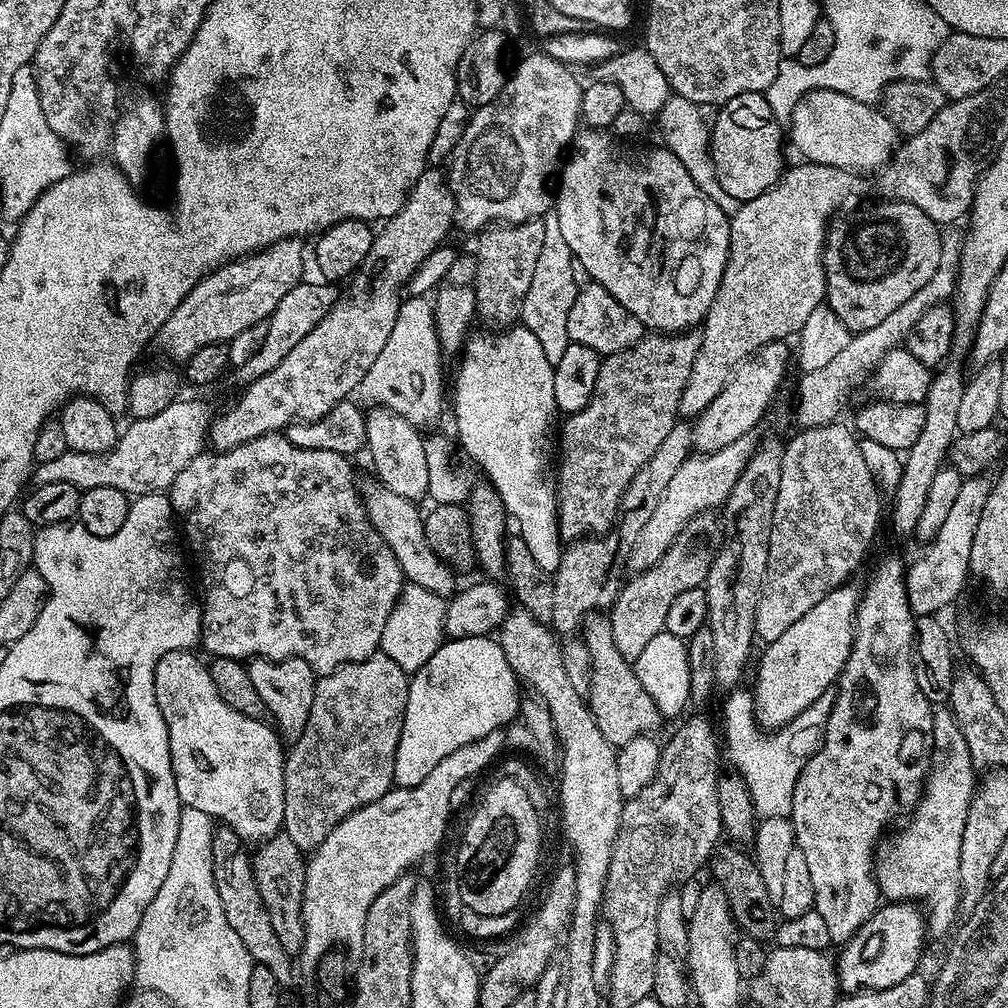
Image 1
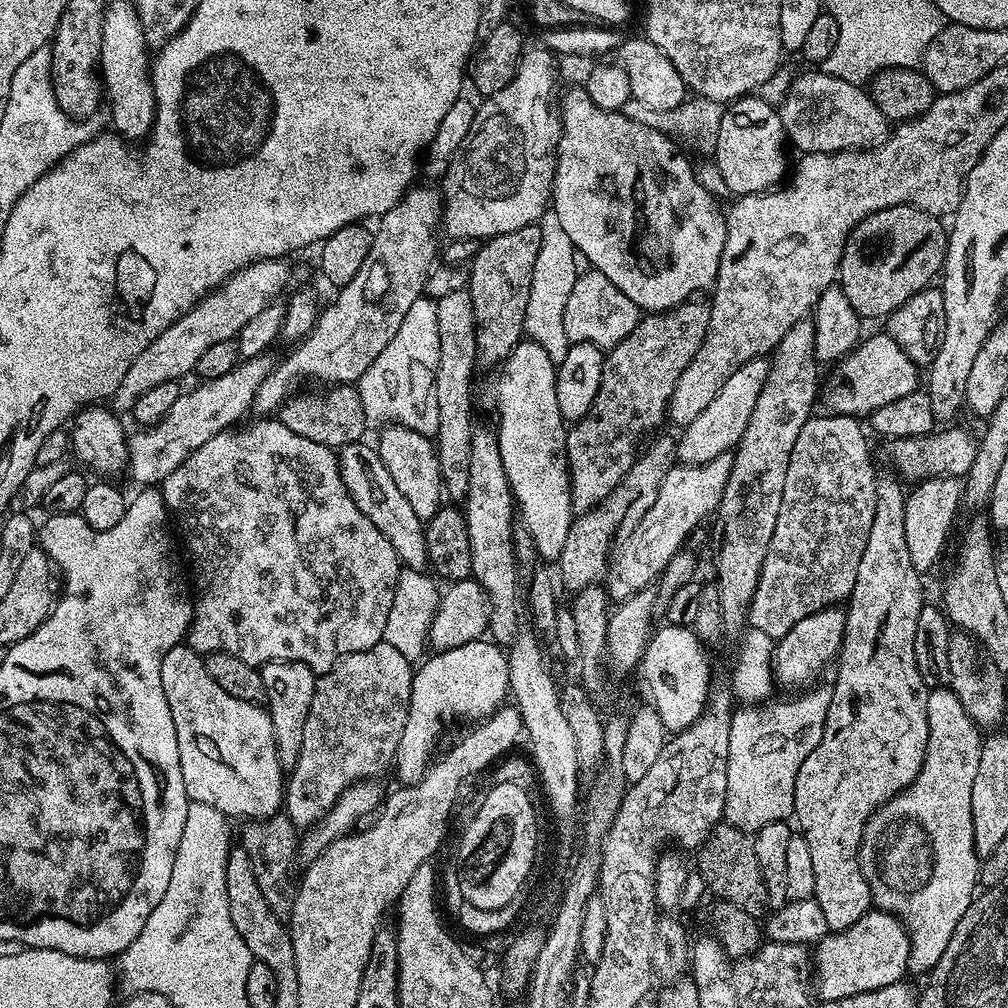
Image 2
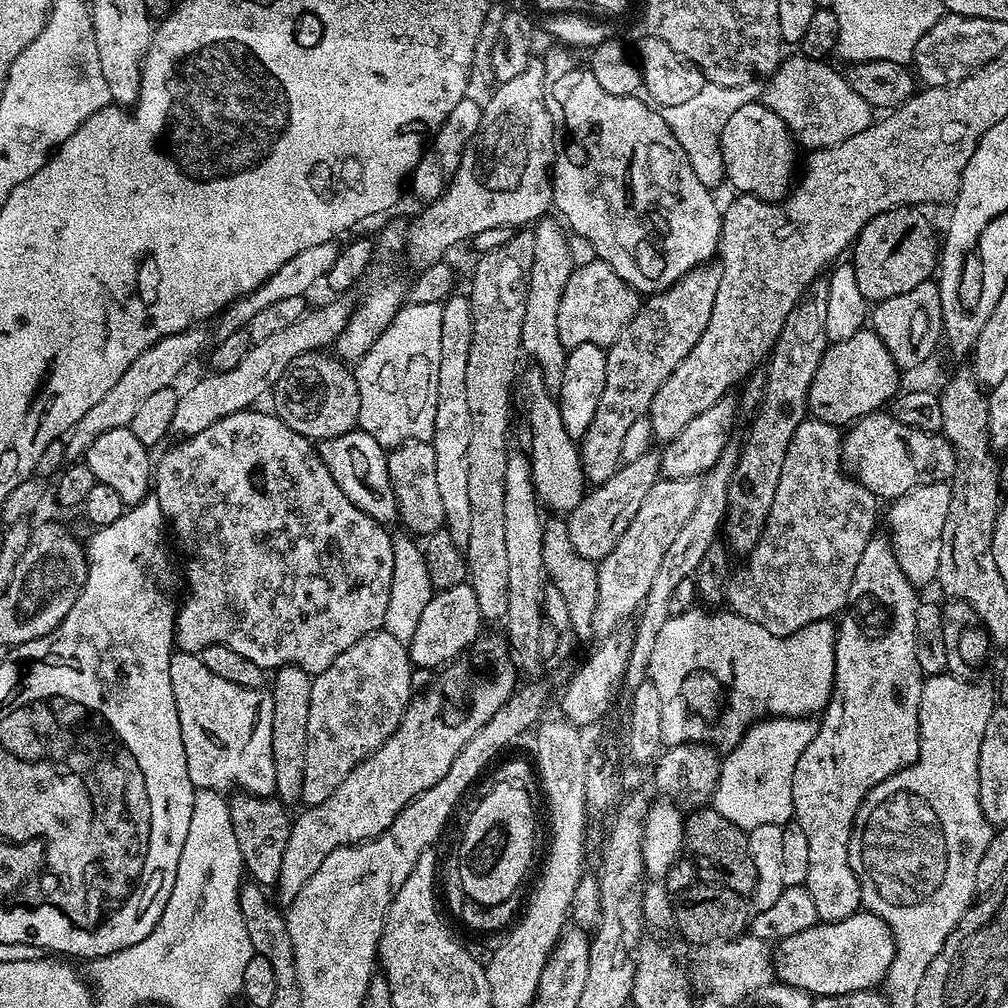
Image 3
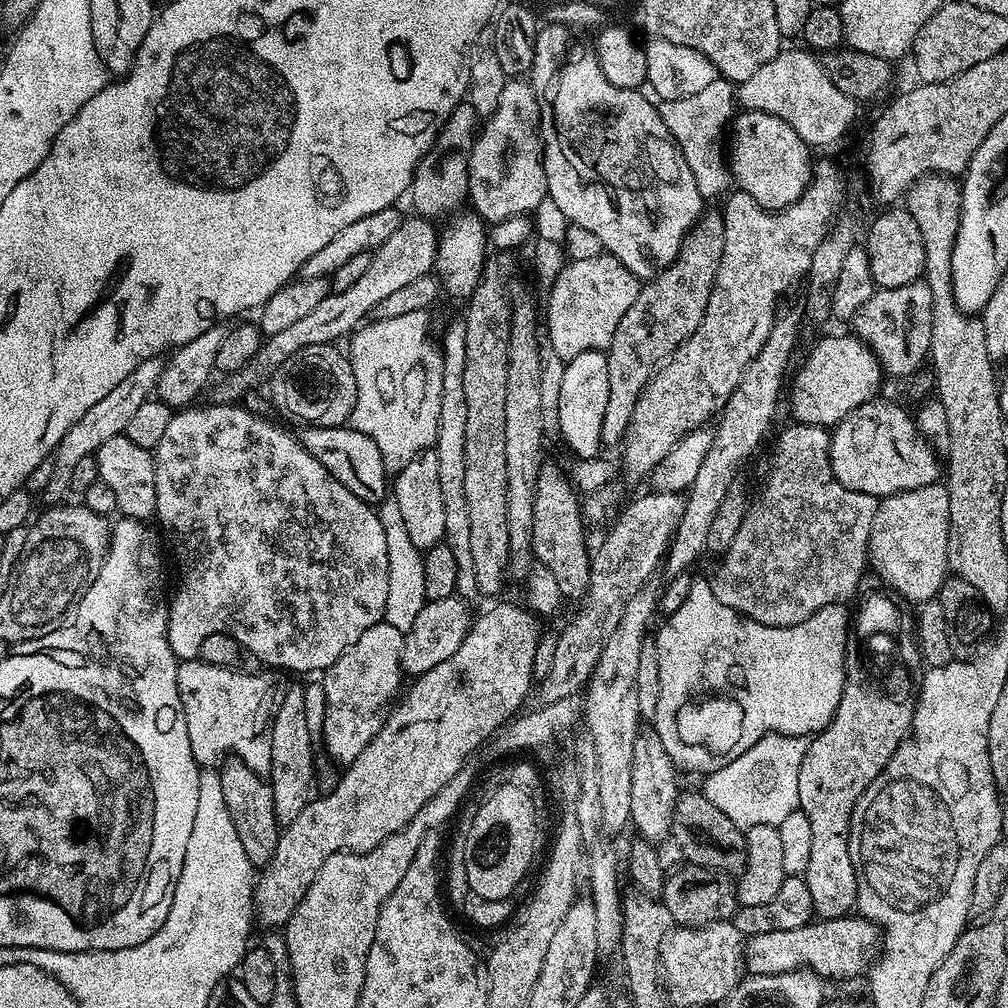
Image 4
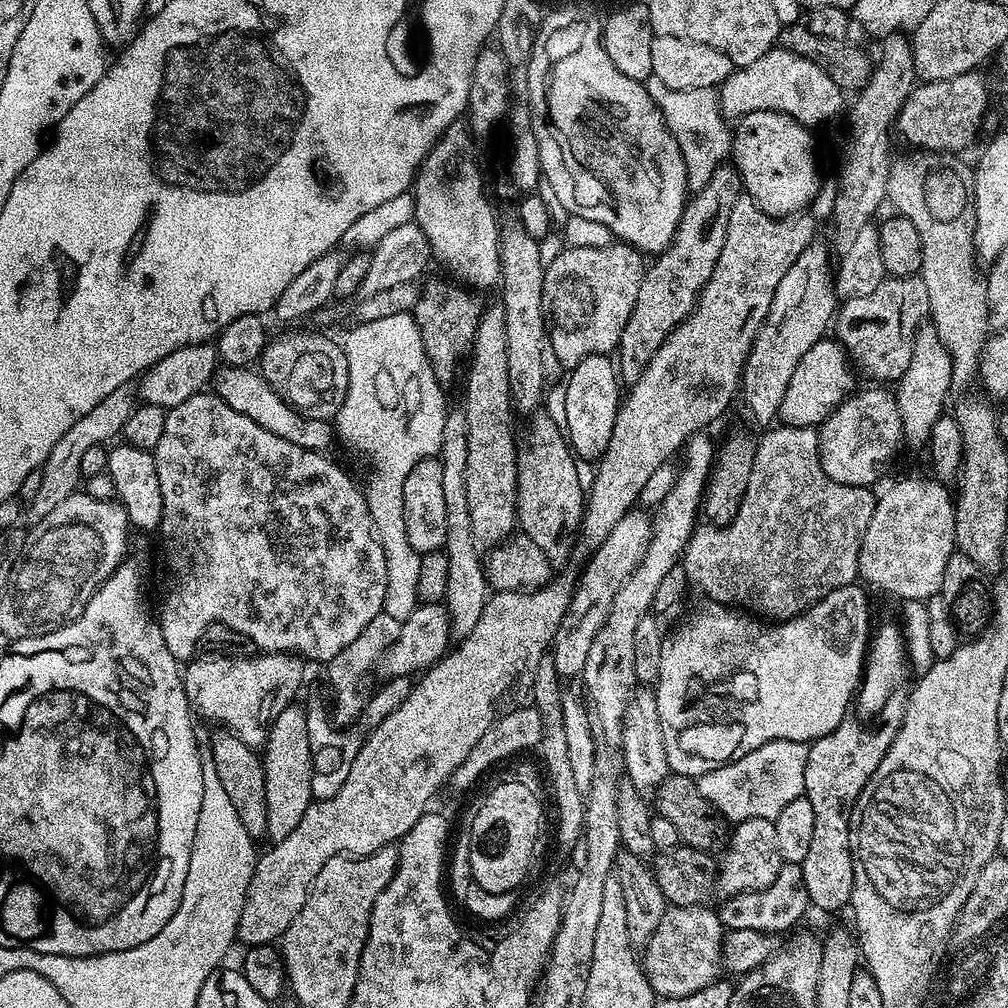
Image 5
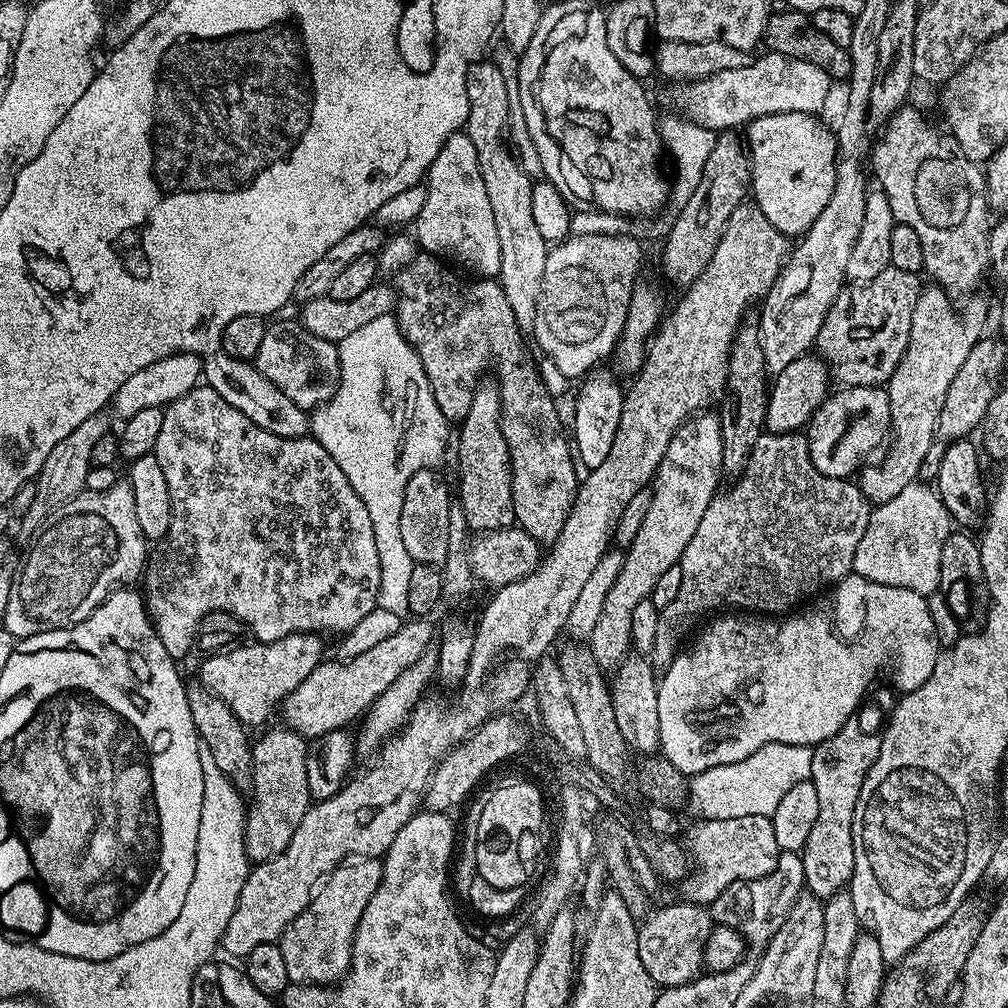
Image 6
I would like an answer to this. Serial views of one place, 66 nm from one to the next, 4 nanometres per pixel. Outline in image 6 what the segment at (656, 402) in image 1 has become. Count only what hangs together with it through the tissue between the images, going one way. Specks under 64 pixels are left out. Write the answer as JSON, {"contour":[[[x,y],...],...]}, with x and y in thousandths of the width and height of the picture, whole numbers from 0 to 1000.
{"contour":[[[730,129],[715,130],[708,141],[708,149],[700,158],[695,180],[689,186],[685,200],[672,212],[668,227],[657,238],[659,274],[665,281],[674,284],[688,282],[696,268],[700,268],[716,236],[716,228],[720,228],[720,220],[724,220],[724,212],[728,212],[730,205],[743,197],[745,186],[744,155],[735,132]]]}

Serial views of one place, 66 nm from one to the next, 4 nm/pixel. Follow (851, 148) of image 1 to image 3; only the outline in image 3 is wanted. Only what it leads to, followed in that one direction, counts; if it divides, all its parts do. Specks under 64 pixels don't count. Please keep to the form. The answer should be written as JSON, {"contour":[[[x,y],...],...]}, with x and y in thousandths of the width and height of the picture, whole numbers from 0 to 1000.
{"contour":[[[789,54],[777,61],[774,66],[761,76],[757,84],[756,101],[786,132],[791,144],[799,143],[799,148],[822,147],[859,130],[867,121],[867,109],[855,97],[847,93],[836,70],[828,71],[817,60],[805,60],[803,56]]]}

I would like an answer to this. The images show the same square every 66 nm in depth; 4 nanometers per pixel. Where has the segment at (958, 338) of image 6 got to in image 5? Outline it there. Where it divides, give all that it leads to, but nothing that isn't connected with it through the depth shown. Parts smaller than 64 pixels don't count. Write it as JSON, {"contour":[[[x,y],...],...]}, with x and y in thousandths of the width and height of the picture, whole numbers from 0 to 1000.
{"contour":[[[918,319],[909,329],[903,363],[899,363],[899,371],[895,371],[895,375],[887,381],[889,402],[897,428],[895,437],[900,443],[901,440],[905,444],[913,444],[916,440],[918,443],[924,438],[927,419],[938,412],[937,396],[944,386],[944,356],[940,345],[924,320]]]}

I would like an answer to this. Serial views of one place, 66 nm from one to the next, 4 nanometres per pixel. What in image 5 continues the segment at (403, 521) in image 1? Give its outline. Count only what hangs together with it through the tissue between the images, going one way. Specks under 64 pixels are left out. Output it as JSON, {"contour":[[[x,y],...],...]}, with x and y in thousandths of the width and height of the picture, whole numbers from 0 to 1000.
{"contour":[[[226,362],[219,364],[211,374],[210,383],[213,390],[226,403],[231,404],[236,411],[243,412],[260,426],[268,428],[268,431],[273,431],[276,435],[283,436],[284,438],[291,439],[292,442],[312,445],[313,448],[323,448],[327,446],[325,444],[328,442],[329,437],[331,440],[333,432],[328,418],[308,415],[306,412],[299,411],[271,387],[259,370],[247,364],[238,365]]]}

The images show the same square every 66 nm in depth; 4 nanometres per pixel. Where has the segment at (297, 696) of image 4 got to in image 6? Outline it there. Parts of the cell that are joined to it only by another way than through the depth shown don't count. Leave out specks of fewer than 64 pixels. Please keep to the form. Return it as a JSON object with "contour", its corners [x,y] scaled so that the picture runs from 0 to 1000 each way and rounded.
{"contour":[[[285,720],[277,721],[267,721],[267,726],[250,739],[250,780],[242,814],[244,847],[250,855],[267,853],[280,847],[280,843],[288,839],[292,823],[296,823],[300,812],[304,812],[311,797],[308,784],[304,780],[307,735]]]}

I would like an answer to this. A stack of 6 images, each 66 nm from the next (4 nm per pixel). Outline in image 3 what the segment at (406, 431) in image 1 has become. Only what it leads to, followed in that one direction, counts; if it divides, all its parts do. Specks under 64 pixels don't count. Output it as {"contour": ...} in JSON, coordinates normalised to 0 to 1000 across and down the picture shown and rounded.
{"contour":[[[406,437],[396,444],[390,444],[384,449],[387,478],[391,482],[393,502],[396,515],[406,529],[417,534],[424,534],[435,525],[441,523],[438,493],[433,476],[432,448],[428,439],[420,437]]]}

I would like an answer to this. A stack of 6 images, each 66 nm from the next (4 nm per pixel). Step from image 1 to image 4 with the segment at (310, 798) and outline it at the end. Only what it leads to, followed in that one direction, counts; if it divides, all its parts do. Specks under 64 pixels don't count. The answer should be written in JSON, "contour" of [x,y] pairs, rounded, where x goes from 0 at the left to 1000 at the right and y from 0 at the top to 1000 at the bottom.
{"contour":[[[380,617],[367,621],[362,625],[359,633],[351,637],[339,648],[328,661],[321,664],[319,678],[321,681],[321,742],[337,757],[337,760],[350,758],[363,744],[363,740],[373,731],[375,724],[381,719],[383,707],[390,697],[389,690],[385,687],[373,687],[376,683],[389,683],[399,672],[399,656],[401,653],[401,628],[392,621]]]}

